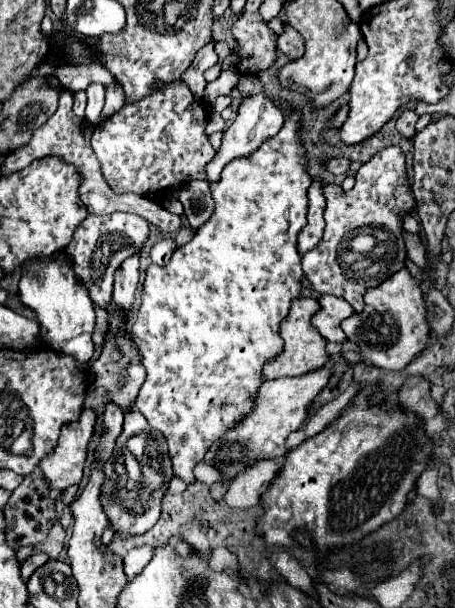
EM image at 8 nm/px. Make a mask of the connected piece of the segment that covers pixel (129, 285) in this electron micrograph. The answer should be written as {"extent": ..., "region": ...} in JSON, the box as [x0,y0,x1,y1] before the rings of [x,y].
{"extent":[113,255,139,315],"region":[[[133,255],[131,259],[123,261],[123,265],[117,269],[113,289],[113,303],[119,311],[125,311],[125,315],[129,315],[133,307],[137,281],[139,281],[139,255]]]}

